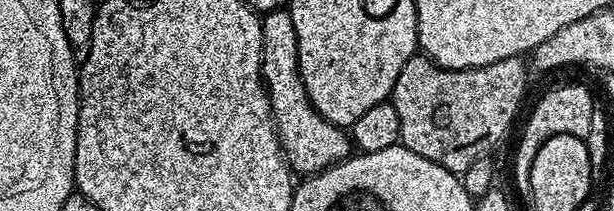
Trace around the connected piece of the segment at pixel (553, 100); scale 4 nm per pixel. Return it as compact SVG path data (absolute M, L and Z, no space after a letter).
M557 86L554 90L549 90L533 106L533 111L529 114L529 119L525 122L525 127L519 131L519 138L525 141L525 146L516 143L521 150L521 158L515 154L511 158L511 178L516 181L521 178L521 186L516 190L518 195L531 194L531 164L535 160L535 152L551 136L566 134L576 138L586 139L588 129L591 128L591 116L595 107L593 94L585 86Z

